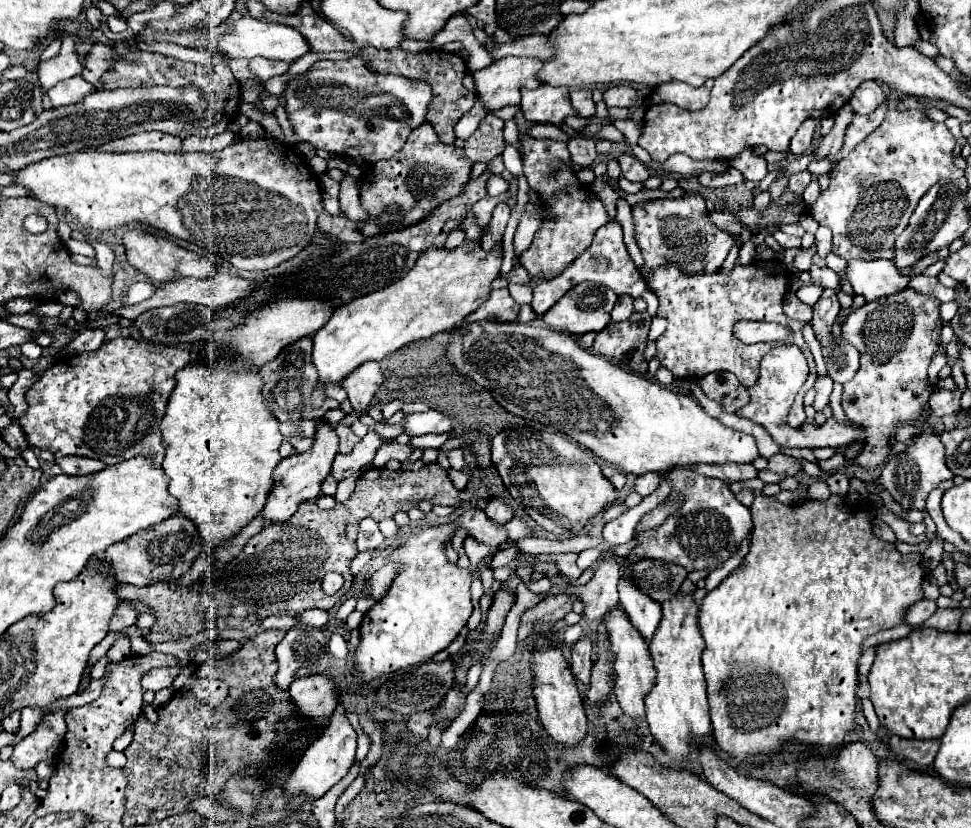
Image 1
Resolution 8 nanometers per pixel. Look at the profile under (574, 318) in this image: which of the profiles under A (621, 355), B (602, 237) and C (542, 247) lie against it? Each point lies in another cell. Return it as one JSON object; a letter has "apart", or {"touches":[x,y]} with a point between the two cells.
{"A":{"touches":[604,327]},"B":{"touches":[579,284]},"C":"apart"}

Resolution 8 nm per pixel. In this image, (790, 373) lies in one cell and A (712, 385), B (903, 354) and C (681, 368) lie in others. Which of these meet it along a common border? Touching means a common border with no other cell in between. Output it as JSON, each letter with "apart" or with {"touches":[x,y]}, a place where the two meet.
{"A":{"touches":[746,403]},"B":{"touches":[859,425]},"C":{"touches":[802,385]}}

